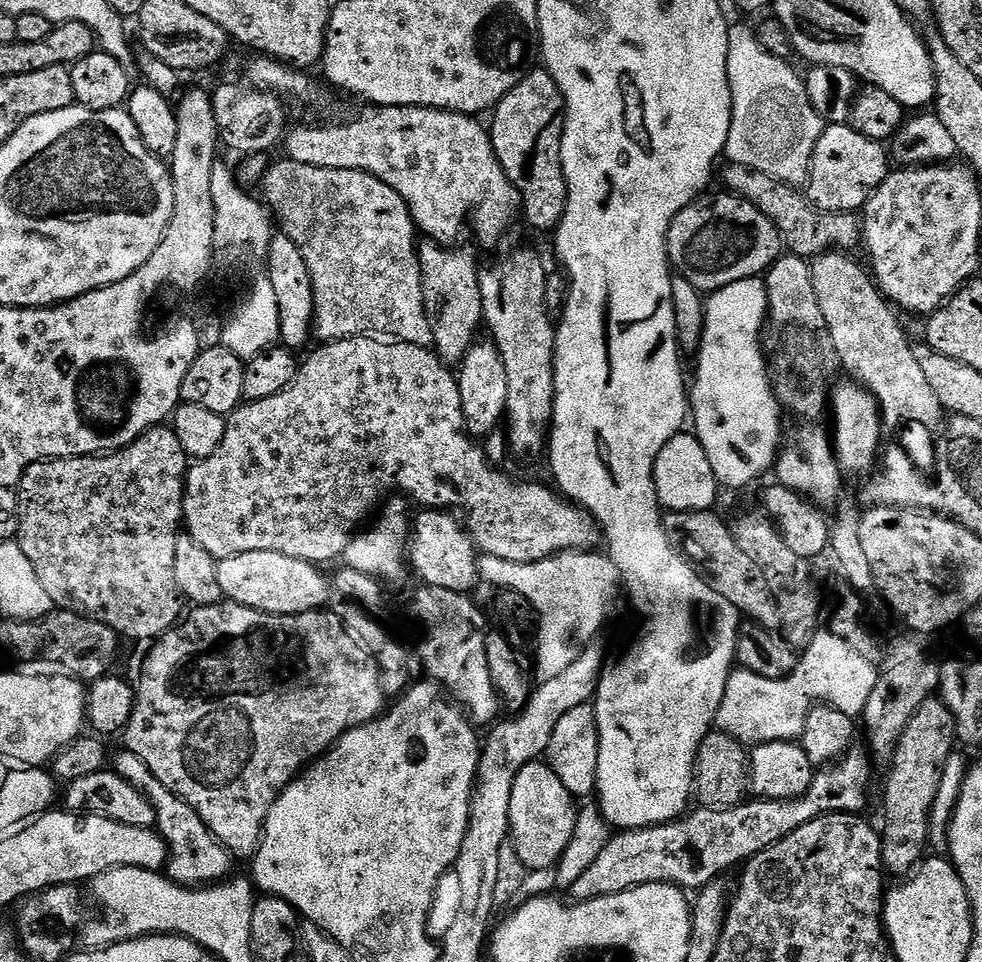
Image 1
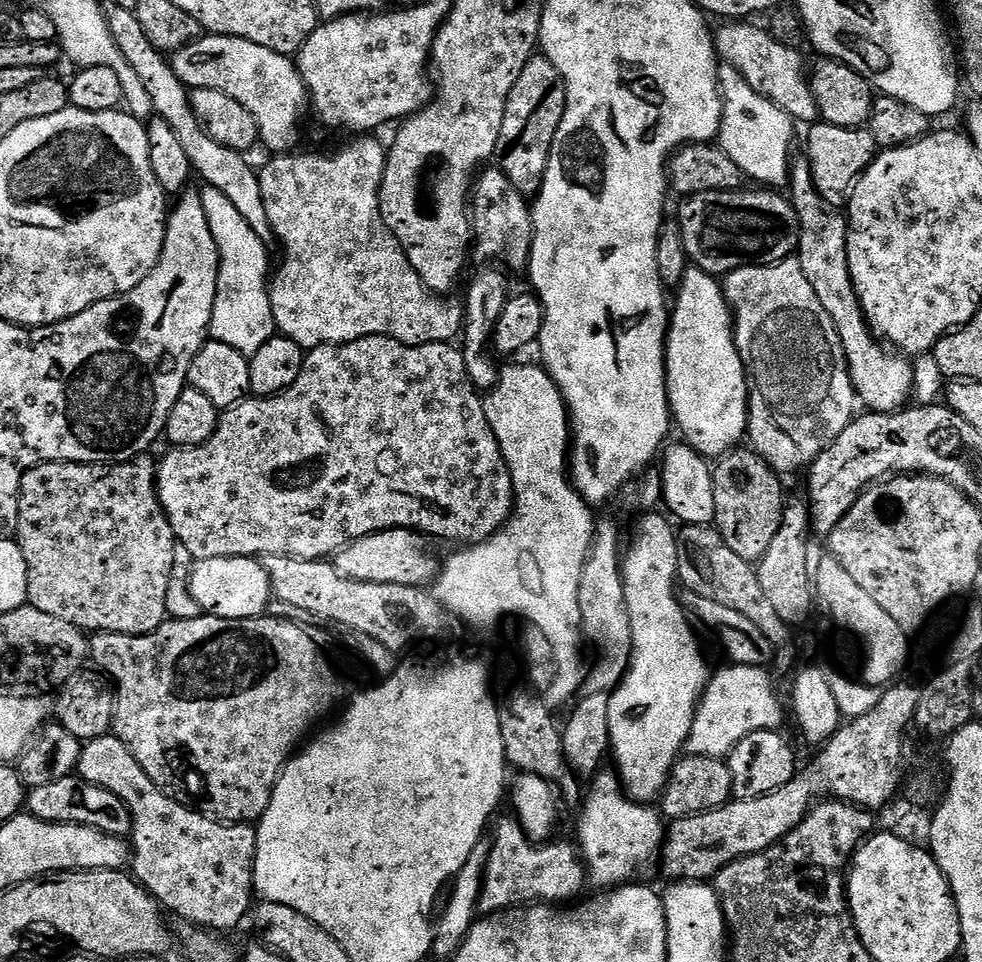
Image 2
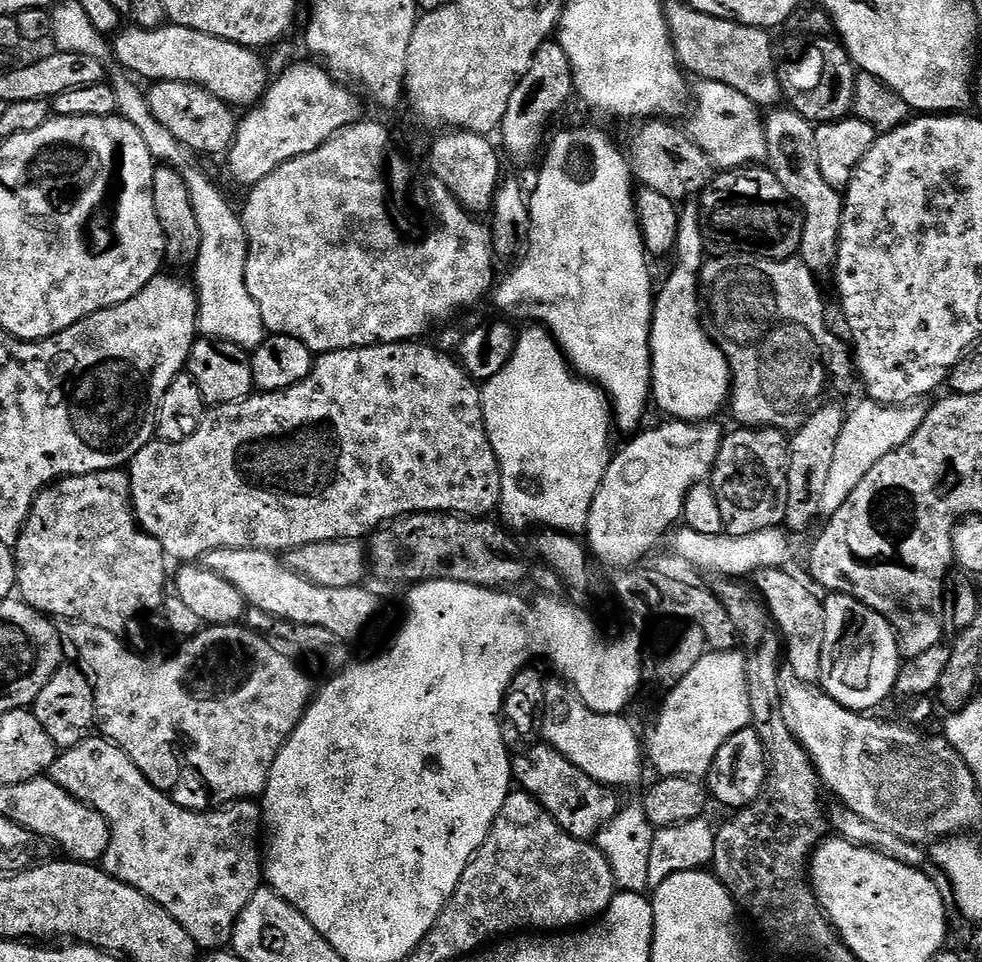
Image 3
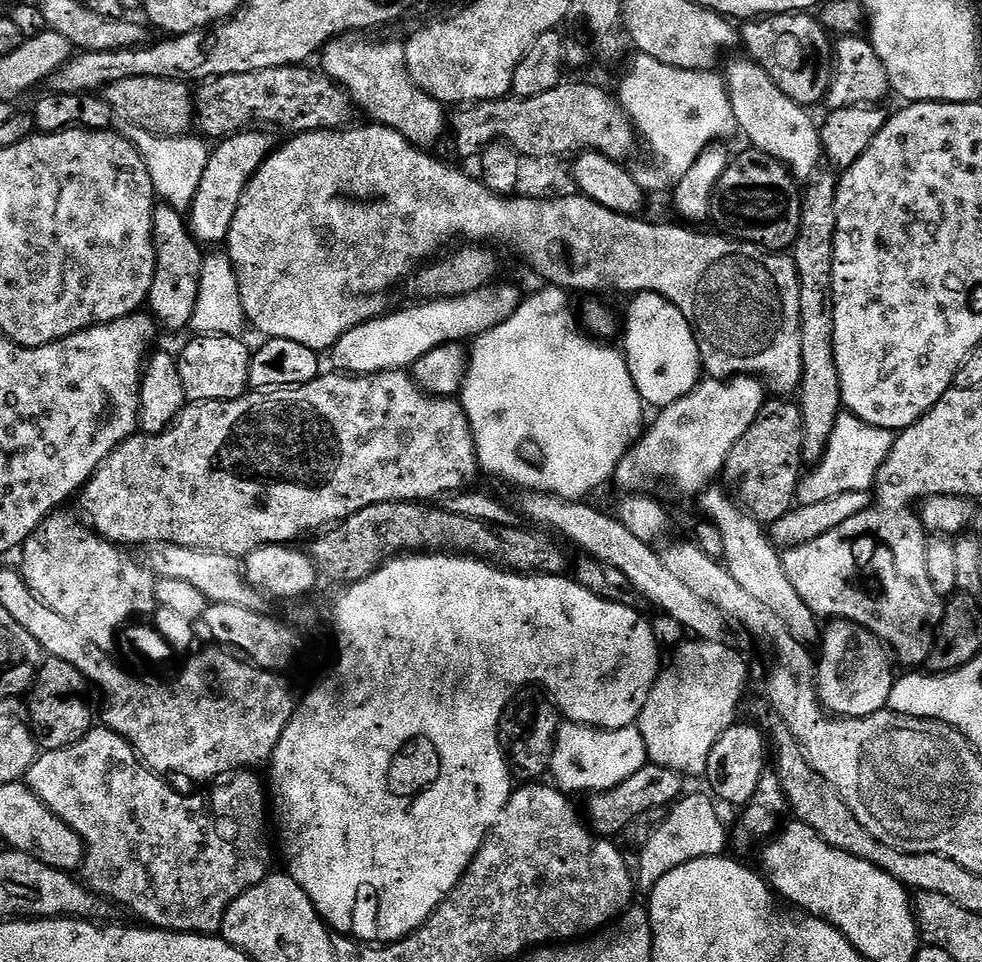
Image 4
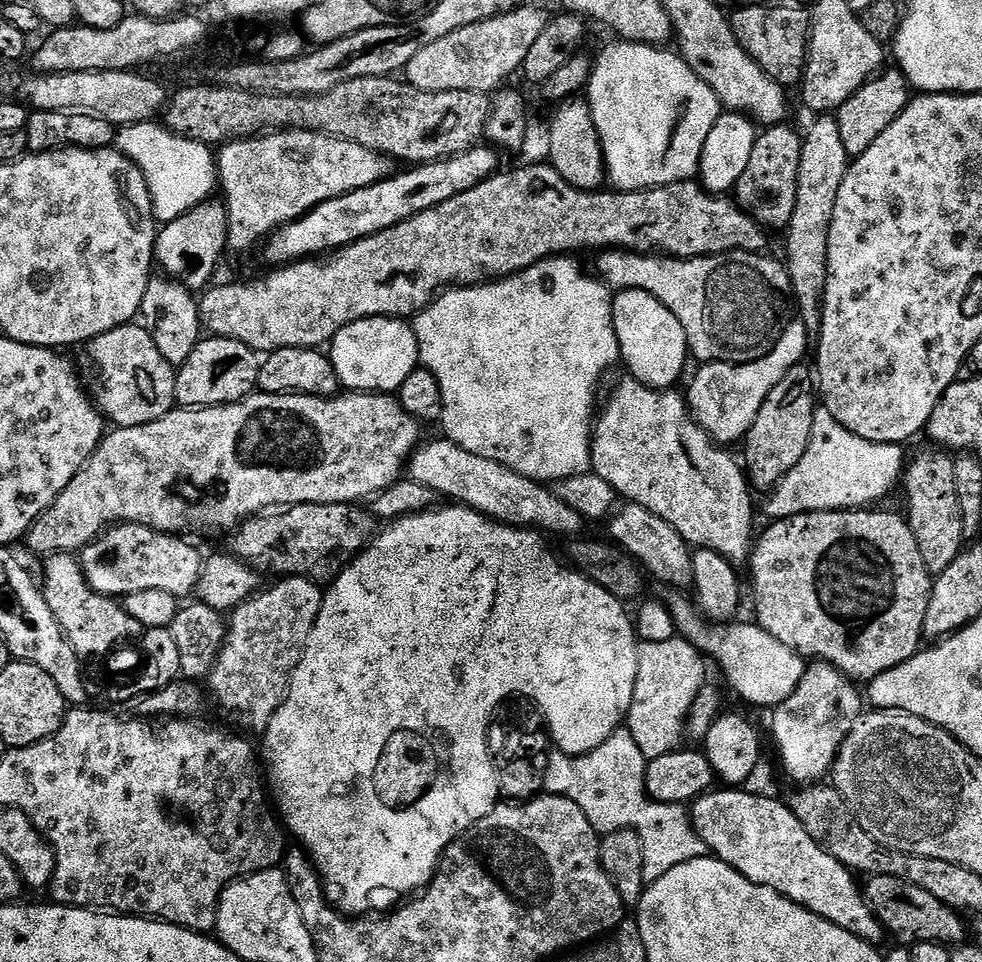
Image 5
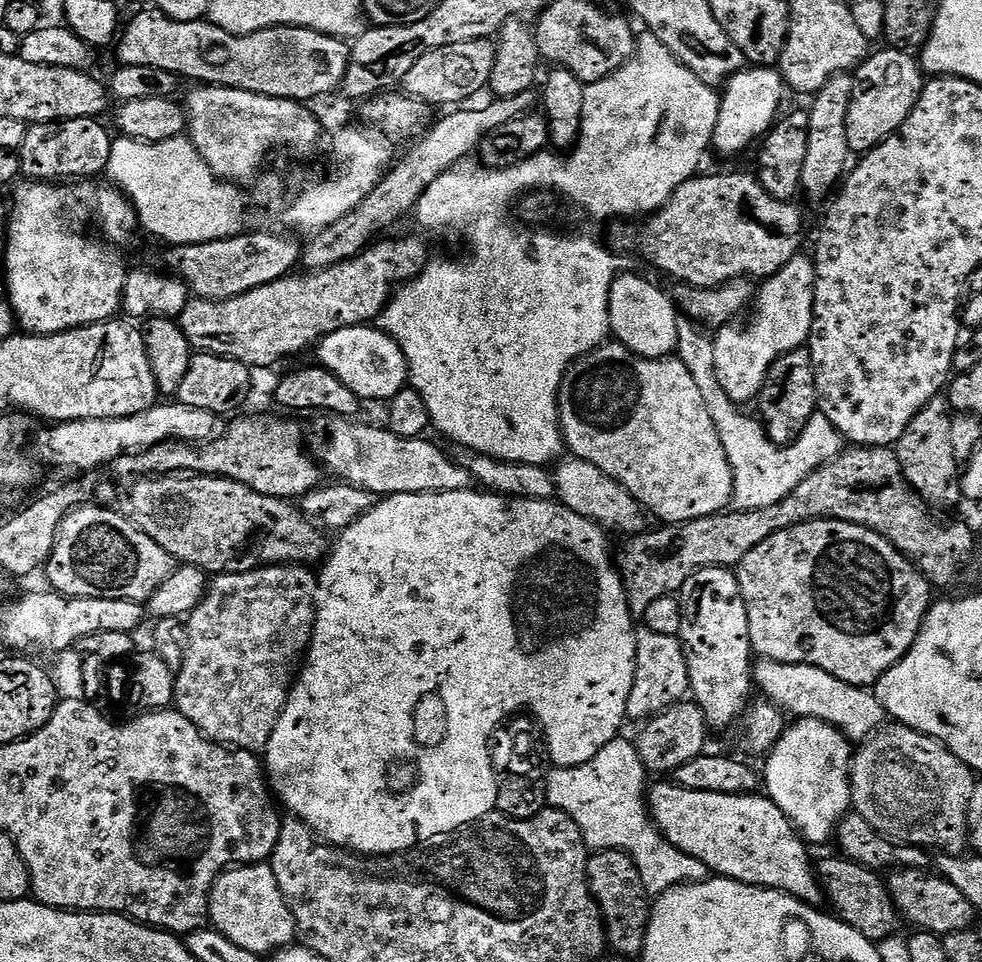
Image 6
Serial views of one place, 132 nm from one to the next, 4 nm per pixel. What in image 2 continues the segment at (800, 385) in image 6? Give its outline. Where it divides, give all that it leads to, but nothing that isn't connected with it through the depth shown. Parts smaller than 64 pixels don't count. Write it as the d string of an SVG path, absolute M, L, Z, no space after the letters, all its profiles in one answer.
M748 446L737 447L715 461L712 468L716 511L714 527L738 558L758 562L766 550L770 550L770 541L774 534L778 534L778 526L782 526L786 503L780 480L776 471Z

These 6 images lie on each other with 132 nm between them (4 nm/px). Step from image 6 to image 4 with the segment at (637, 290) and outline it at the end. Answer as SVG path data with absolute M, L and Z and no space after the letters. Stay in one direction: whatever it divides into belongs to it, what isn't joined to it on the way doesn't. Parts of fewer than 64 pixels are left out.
M637 292L628 304L628 317L622 320L622 351L628 369L638 386L641 401L659 410L690 394L702 379L702 365L696 336L687 318L657 292Z

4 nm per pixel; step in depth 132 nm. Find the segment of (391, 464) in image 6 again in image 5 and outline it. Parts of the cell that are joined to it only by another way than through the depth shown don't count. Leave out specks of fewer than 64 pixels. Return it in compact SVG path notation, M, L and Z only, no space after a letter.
M439 438L421 443L412 453L407 465L407 475L422 486L430 486L440 497L450 499L457 505L472 508L495 520L498 524L508 524L512 528L539 530L541 533L557 532L563 538L572 538L582 525L582 518L570 506L566 506L555 491L542 486L541 481L531 480L506 466L502 462L490 462L470 450L462 450L453 440Z

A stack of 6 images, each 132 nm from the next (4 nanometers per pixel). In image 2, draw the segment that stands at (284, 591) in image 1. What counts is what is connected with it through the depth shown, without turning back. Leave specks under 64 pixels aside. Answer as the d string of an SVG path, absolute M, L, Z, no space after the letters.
M250 556L195 561L192 566L190 588L201 613L227 620L249 620L255 616L265 615L273 599L268 571L259 559Z

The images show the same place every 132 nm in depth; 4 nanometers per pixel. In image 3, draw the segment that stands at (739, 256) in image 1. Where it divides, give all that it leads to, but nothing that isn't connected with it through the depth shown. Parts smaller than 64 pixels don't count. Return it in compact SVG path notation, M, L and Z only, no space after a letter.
M749 166L721 171L713 175L708 187L698 197L700 229L709 245L717 244L720 250L743 250L753 256L765 256L768 260L790 260L800 251L804 217L786 194L782 182L774 178L767 166Z

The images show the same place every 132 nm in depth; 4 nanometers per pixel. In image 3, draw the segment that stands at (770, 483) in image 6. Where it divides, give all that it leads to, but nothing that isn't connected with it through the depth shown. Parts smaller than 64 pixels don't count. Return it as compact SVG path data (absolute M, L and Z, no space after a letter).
M861 400L845 415L842 432L835 444L833 465L821 485L820 511L825 517L838 511L846 492L858 486L882 457L892 453L898 446L905 445L913 437L927 412L927 407L920 402L910 405L882 405L876 400Z

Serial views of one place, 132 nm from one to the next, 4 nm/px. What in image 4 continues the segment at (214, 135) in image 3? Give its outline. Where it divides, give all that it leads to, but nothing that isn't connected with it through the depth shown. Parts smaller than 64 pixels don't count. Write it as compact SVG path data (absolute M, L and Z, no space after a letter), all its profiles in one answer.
M126 78L103 89L102 95L113 113L119 119L121 116L124 124L145 128L155 136L186 136L193 131L196 122L194 96L188 88L189 85L183 80Z

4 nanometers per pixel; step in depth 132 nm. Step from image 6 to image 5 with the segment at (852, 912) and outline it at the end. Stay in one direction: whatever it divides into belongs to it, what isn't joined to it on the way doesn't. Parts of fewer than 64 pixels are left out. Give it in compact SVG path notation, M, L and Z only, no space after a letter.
M870 876L863 881L862 891L870 910L878 918L885 933L900 943L897 945L911 946L922 942L934 942L959 946L965 943L965 917L946 906L946 902L938 902L938 898L934 898L926 890L921 890L919 886L910 886L910 882L902 882L902 878Z

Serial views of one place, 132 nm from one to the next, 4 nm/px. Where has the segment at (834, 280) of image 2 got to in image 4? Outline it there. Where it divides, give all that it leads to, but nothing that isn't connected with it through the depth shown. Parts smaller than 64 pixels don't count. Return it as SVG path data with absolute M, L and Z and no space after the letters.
M750 58L743 59L729 59L728 69L723 69L722 72L737 129L741 133L744 131L751 147L782 162L782 166L788 168L797 182L811 181L821 171L820 164L824 160L824 147L820 142L817 121L812 121L812 116L808 113L811 111L805 105L786 98L786 94L774 86L770 74L762 70L762 66Z

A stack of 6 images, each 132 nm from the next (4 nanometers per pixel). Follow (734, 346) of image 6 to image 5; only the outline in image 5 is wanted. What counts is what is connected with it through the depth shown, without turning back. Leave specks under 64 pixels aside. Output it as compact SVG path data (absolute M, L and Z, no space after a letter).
M799 318L793 319L780 335L780 340L768 351L768 355L760 360L755 360L749 364L706 364L697 367L696 377L692 380L692 385L686 391L686 399L688 402L688 411L692 413L696 423L700 425L701 430L711 440L715 440L721 446L732 446L735 442L743 441L744 437L754 426L754 418L758 418L758 410L762 410L762 402L766 402L766 398L770 394L770 390L774 390L774 386L778 386L778 382L782 382L782 378L786 378L786 374L797 366L803 365L804 355L810 352L810 333L806 330L806 326Z

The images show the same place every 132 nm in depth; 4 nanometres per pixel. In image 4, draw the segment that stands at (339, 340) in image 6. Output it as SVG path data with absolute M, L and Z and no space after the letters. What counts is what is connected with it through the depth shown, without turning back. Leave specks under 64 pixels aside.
M493 283L477 292L468 292L465 296L450 296L427 302L416 302L413 308L404 308L401 312L389 311L374 320L354 326L342 334L336 347L331 349L330 357L337 369L354 376L372 376L375 372L399 372L408 370L424 355L443 344L452 341L468 342L483 332L498 326L518 310L522 299L512 284Z

